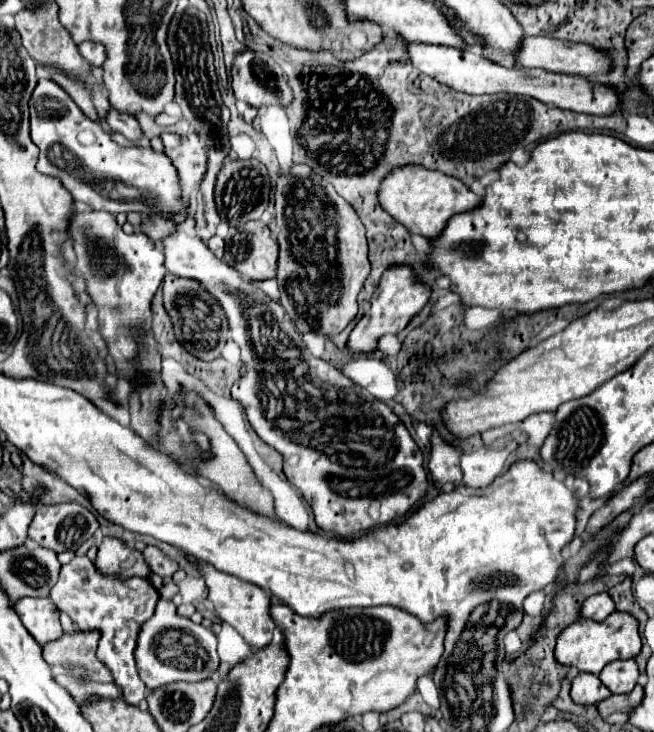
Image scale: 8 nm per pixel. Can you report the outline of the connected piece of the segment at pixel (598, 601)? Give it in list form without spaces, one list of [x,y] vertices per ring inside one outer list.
[[[607,592],[587,598],[581,606],[581,616],[591,618],[591,620],[599,620],[599,622],[605,620],[613,612],[615,612],[615,602],[611,600],[611,596]]]

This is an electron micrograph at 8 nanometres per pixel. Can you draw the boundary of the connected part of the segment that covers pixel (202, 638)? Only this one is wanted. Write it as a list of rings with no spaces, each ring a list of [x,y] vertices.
[[[159,600],[155,614],[145,622],[145,628],[141,628],[135,660],[139,676],[149,692],[171,682],[201,682],[219,670],[217,636],[209,628],[179,616],[177,606],[171,600]]]

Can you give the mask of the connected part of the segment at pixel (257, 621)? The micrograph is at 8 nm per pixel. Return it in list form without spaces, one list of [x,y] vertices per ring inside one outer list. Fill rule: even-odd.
[[[189,556],[191,562],[195,562],[207,582],[209,588],[209,600],[213,600],[213,608],[219,612],[219,618],[227,624],[231,624],[243,638],[245,642],[255,648],[255,650],[263,650],[265,646],[271,644],[273,638],[273,630],[275,630],[275,622],[269,618],[269,606],[271,606],[271,594],[265,592],[263,588],[259,588],[257,584],[249,584],[241,578],[229,576],[225,572],[217,572],[211,564],[205,564],[201,560],[195,560]]]

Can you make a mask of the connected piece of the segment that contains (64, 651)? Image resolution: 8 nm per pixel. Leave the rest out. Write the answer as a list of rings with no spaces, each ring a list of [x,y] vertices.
[[[75,632],[75,636],[65,634],[61,640],[53,640],[43,646],[45,662],[51,666],[69,662],[85,666],[93,682],[113,682],[109,668],[95,656],[97,640],[97,632]]]

